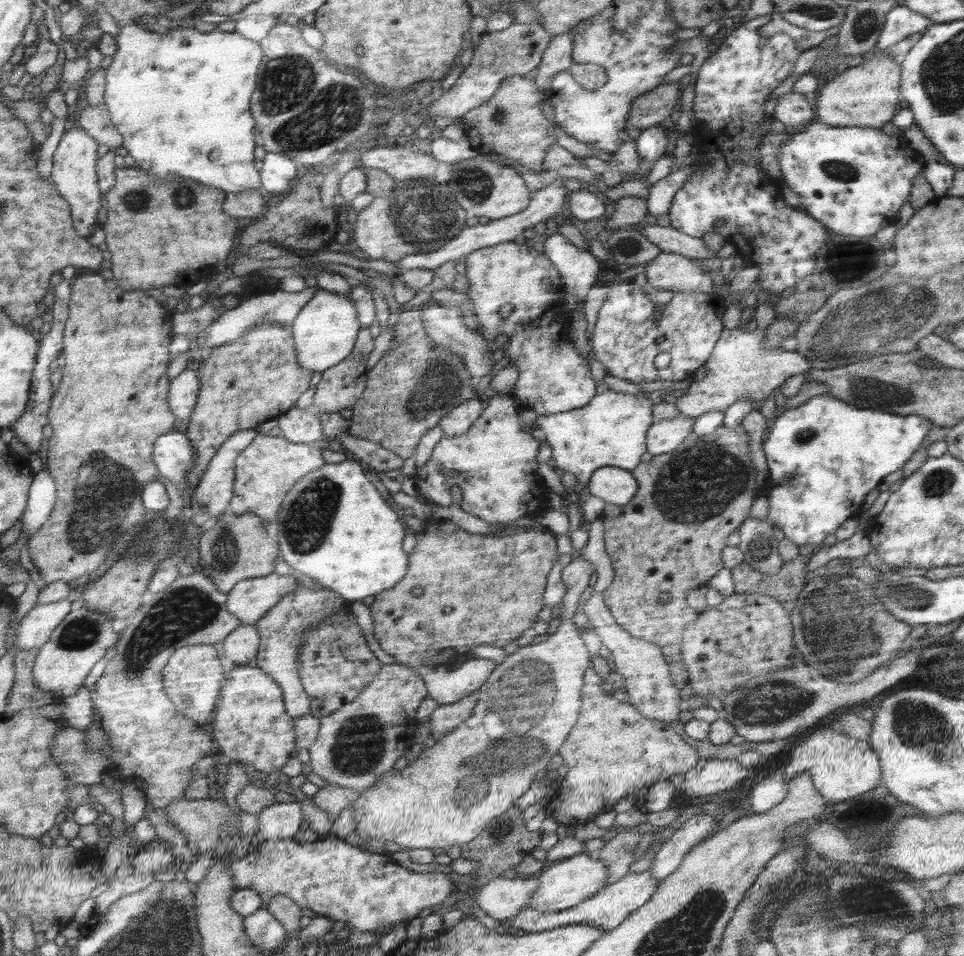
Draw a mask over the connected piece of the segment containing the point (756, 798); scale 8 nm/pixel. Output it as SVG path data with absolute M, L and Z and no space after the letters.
M774 769L762 777L750 794L750 806L758 814L766 812L780 804L786 796L788 781L783 778L781 769Z

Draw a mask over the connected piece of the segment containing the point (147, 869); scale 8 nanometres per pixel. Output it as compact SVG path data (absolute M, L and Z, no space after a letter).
M155 840L142 847L134 856L133 872L134 874L156 875L166 869L172 860L172 847L165 845L163 841Z

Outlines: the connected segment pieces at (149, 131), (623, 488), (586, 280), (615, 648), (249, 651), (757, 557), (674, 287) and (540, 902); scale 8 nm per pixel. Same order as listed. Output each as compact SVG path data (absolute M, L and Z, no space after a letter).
M139 25L120 26L118 37L115 38L117 44L117 53L112 56L109 68L106 69L106 86L104 101L109 110L109 117L115 124L116 130L122 135L122 147L128 151L135 160L136 166L142 170L147 170L150 174L157 177L164 176L182 176L198 180L202 184L224 189L228 192L243 192L243 190L252 190L260 188L260 172L254 165L255 149L255 120L250 116L251 96L254 92L257 81L257 72L262 62L263 50L258 41L249 39L241 35L238 31L223 32L216 28L212 32L200 33L194 28L184 28L184 30L172 30L170 34L158 34L157 32L148 32L146 28L140 28Z
M617 466L596 469L588 484L591 496L602 498L615 507L632 501L638 488L639 484L631 471Z
M559 232L547 237L544 248L544 254L554 262L568 292L580 300L575 309L583 307L588 291L601 273L602 263L589 251L569 243Z
M592 592L584 604L586 618L589 627L596 632L602 641L604 653L614 662L614 671L625 678L622 690L626 690L629 698L624 702L633 704L646 718L664 722L678 722L680 714L680 689L674 686L671 679L672 670L670 664L663 657L662 648L657 644L632 637L616 622L611 610L605 605L603 595Z
M240 625L222 642L222 652L236 665L254 662L260 648L260 635L253 625Z
M748 519L740 526L739 549L746 564L758 572L775 574L783 565L778 549L780 542L774 536L774 529L765 520Z
M661 252L646 263L646 282L654 288L676 292L698 291L708 293L716 282L699 261L674 252Z
M587 852L558 861L553 866L544 868L536 877L539 880L539 888L532 895L528 907L542 912L572 909L574 906L592 899L605 888L605 884L609 880L606 866L600 862L596 854L591 855Z

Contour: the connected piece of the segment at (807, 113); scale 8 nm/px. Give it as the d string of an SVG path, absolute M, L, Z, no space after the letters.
M798 92L782 95L776 103L773 118L780 120L789 129L802 128L802 124L808 124L812 120L812 106L804 94Z

